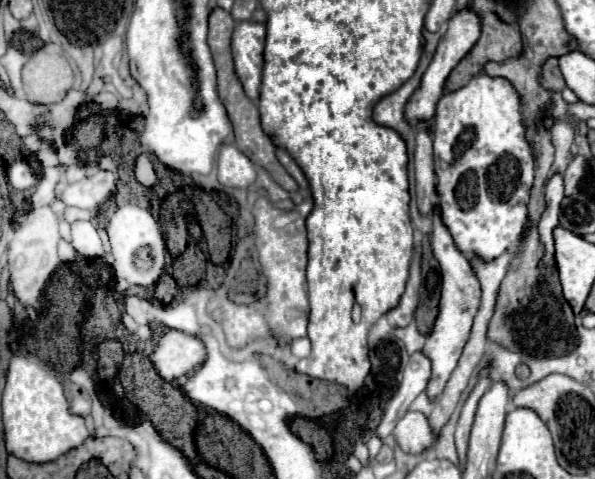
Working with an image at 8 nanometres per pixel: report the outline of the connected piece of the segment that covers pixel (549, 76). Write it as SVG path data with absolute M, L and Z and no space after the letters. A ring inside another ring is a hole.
M550 58L550 60L544 64L542 84L544 84L548 90L556 90L556 86L564 86L564 80L562 80L562 76L560 76L560 68L558 68L558 60L556 60L556 58Z

